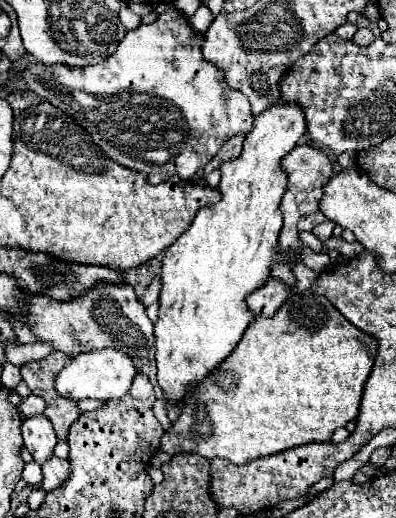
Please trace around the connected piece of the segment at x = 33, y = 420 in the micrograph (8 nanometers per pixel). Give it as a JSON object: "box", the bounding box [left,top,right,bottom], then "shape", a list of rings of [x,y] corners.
{"box":[21,414,57,464],"shape":[[[43,414],[25,418],[21,430],[23,430],[25,448],[31,452],[31,456],[35,458],[37,464],[43,464],[45,460],[49,460],[53,456],[57,436],[55,436],[51,422]]]}

